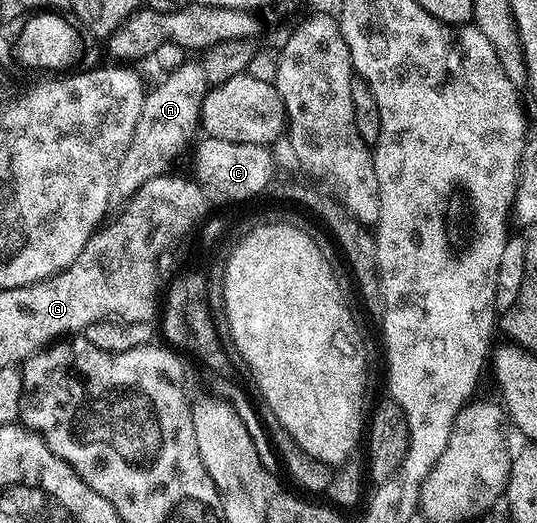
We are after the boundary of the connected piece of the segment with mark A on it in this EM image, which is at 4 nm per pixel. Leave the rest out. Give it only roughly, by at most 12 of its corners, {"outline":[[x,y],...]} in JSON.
{"outline":[[188,60],[143,96],[117,168],[130,196],[200,129],[209,83]]}

